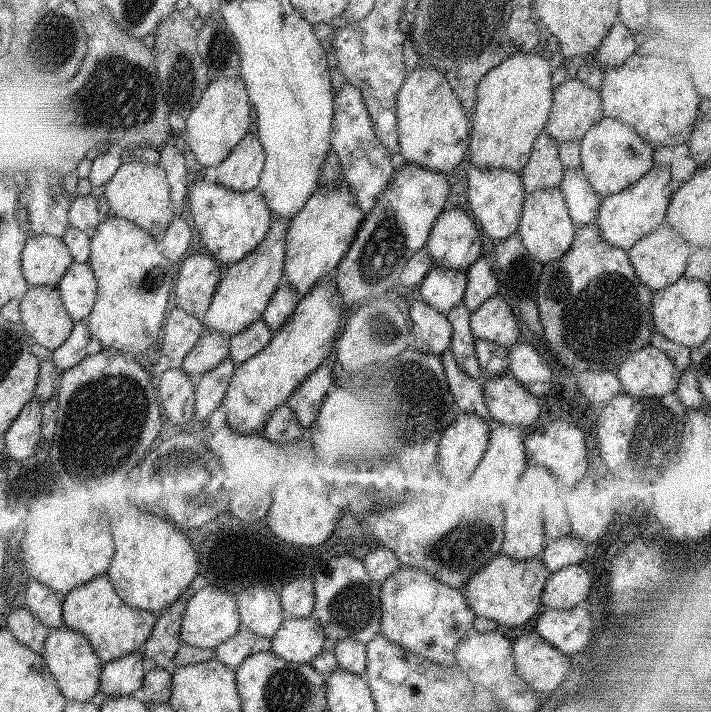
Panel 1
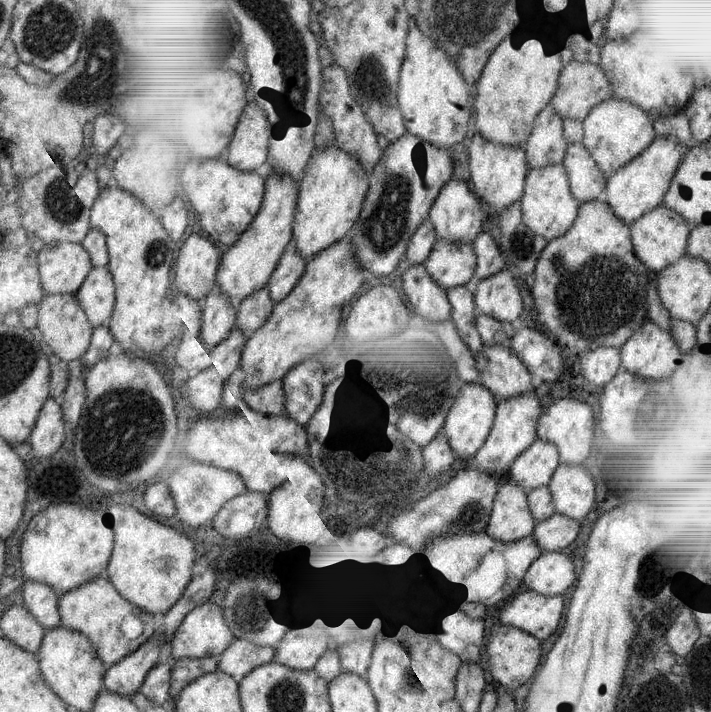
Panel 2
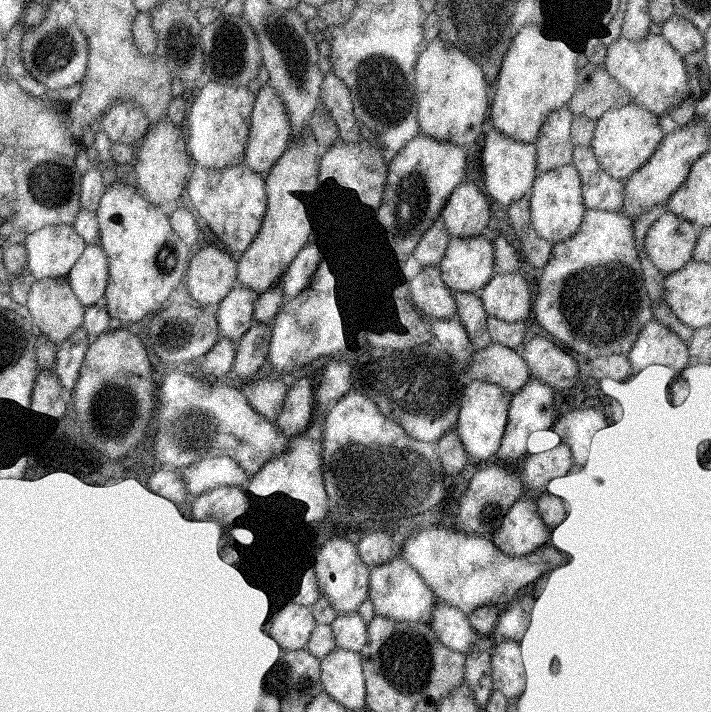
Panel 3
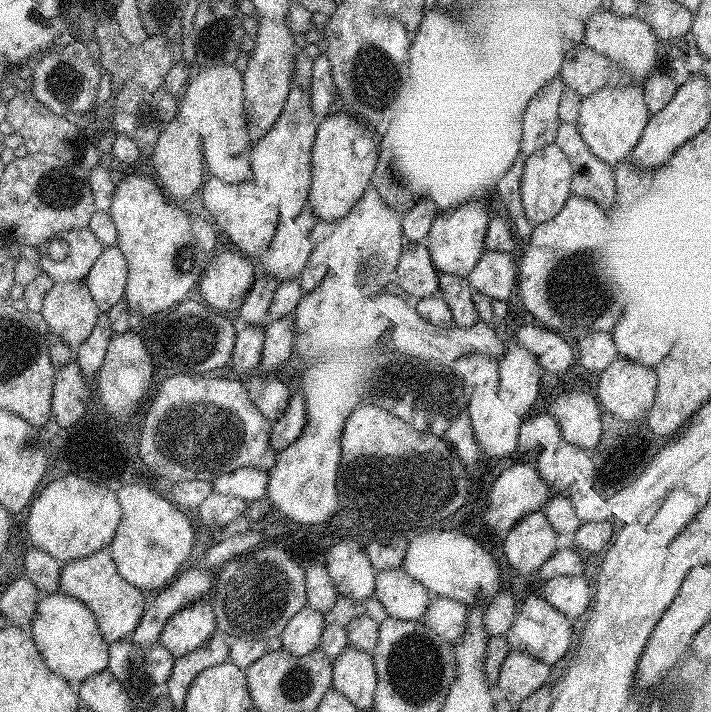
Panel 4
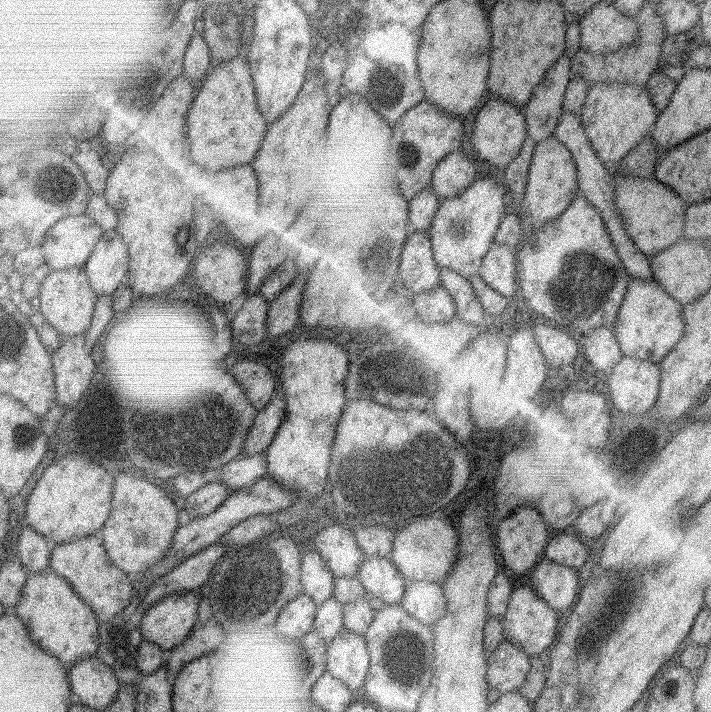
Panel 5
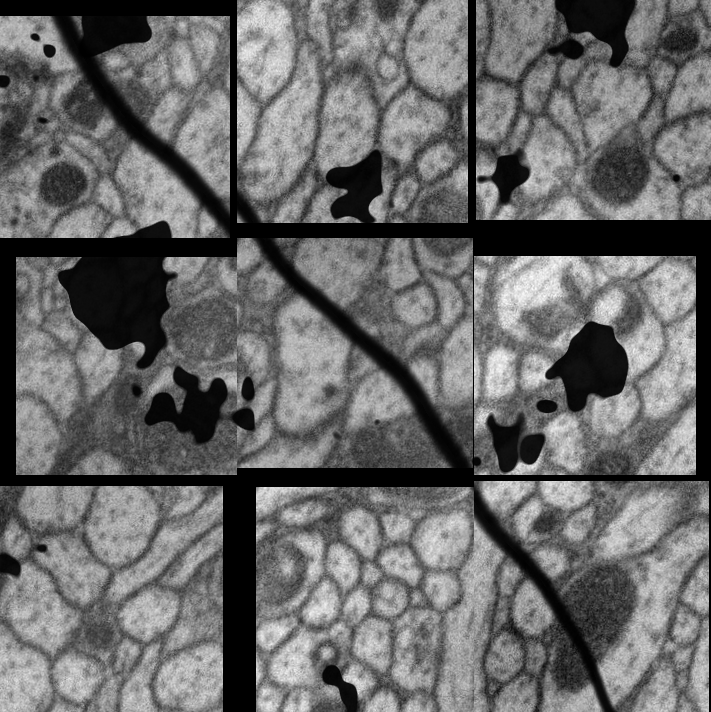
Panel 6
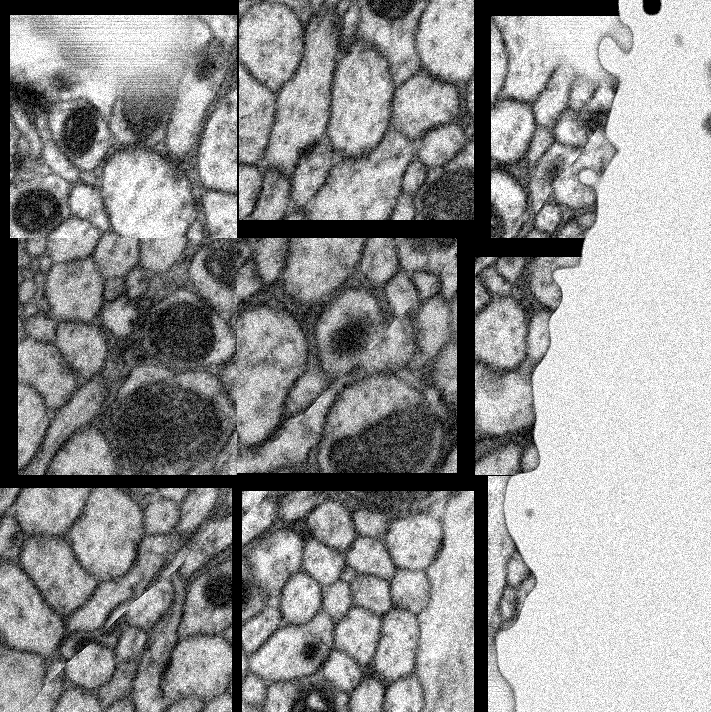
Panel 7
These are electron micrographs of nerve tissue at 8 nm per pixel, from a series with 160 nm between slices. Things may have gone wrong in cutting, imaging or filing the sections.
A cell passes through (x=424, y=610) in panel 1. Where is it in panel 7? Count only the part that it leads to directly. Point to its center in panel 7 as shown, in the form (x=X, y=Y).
(x=366, y=556)

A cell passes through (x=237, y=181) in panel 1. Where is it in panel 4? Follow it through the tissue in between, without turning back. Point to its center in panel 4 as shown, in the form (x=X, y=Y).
(x=269, y=77)

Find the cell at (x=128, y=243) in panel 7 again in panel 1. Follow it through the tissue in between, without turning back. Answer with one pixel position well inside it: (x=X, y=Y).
(x=78, y=287)

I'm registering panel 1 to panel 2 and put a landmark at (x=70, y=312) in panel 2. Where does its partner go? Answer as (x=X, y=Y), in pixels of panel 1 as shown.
(x=52, y=299)

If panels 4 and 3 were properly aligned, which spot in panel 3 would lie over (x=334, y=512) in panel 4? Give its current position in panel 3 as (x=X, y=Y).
(x=322, y=502)

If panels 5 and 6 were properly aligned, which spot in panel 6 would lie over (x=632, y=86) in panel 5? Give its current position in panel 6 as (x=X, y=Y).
(x=630, y=79)

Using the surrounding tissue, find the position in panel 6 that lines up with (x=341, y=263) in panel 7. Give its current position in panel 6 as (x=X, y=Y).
(x=352, y=259)

